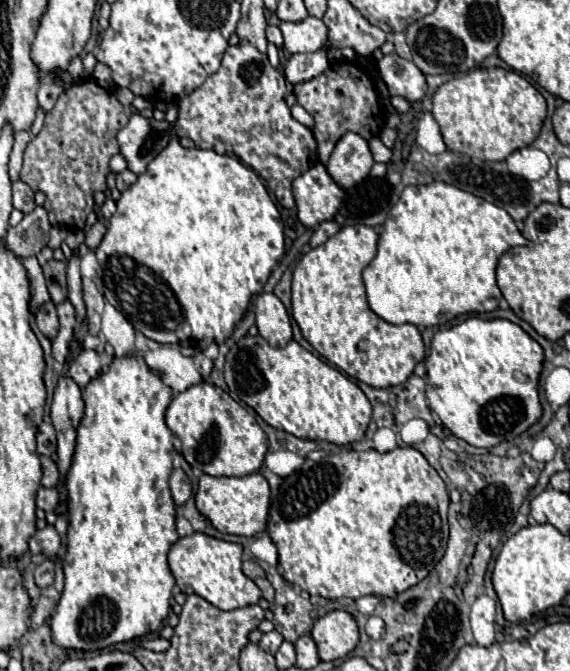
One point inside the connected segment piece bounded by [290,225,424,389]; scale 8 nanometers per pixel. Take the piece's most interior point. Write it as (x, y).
(328, 301)

